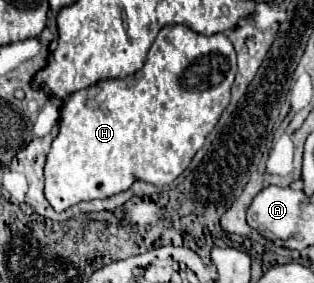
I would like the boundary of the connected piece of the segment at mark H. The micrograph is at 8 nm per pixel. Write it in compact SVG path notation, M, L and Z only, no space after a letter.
M164 26L144 66L126 78L100 80L94 86L74 92L62 106L60 132L48 152L44 176L44 194L56 212L94 198L110 198L128 190L134 180L144 180L156 186L174 182L202 148L206 136L216 126L220 114L230 102L230 88L236 76L236 52L224 34L204 36L188 26Z

